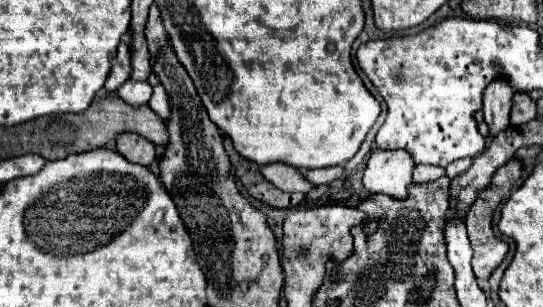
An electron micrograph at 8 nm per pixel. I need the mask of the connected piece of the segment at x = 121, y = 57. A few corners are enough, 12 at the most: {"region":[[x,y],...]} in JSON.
{"region":[[118,45],[106,91],[114,93],[130,77],[130,47]]}

